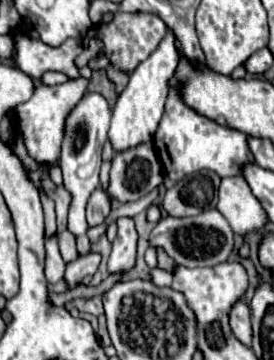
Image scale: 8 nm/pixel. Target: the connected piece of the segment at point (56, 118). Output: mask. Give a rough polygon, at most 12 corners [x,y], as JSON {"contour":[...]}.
{"contour":[[90,79],[40,83],[16,107],[18,131],[40,163],[58,161],[64,119]]}

